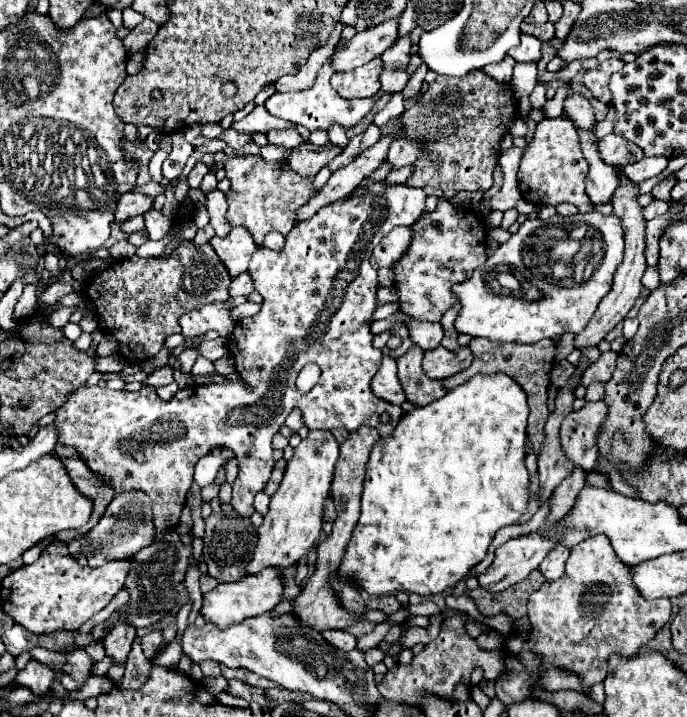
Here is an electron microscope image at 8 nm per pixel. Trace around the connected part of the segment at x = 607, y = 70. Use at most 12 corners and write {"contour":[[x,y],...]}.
{"contour":[[618,58],[586,70],[582,80],[592,96],[604,104],[610,100],[608,80],[622,68]]}

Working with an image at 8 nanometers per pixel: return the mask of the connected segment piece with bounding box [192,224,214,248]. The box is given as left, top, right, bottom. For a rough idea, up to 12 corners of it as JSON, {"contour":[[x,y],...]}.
{"contour":[[208,224],[194,236],[194,246],[200,248],[214,238],[214,230]]}

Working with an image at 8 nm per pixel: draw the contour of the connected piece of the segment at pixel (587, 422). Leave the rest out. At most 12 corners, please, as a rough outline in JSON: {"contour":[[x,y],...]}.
{"contour":[[586,402],[560,426],[564,456],[584,472],[596,466],[596,428],[608,408]]}

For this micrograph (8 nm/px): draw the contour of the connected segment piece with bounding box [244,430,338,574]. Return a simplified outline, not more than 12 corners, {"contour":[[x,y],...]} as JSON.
{"contour":[[310,430],[246,574],[298,564],[322,530],[338,442]]}

